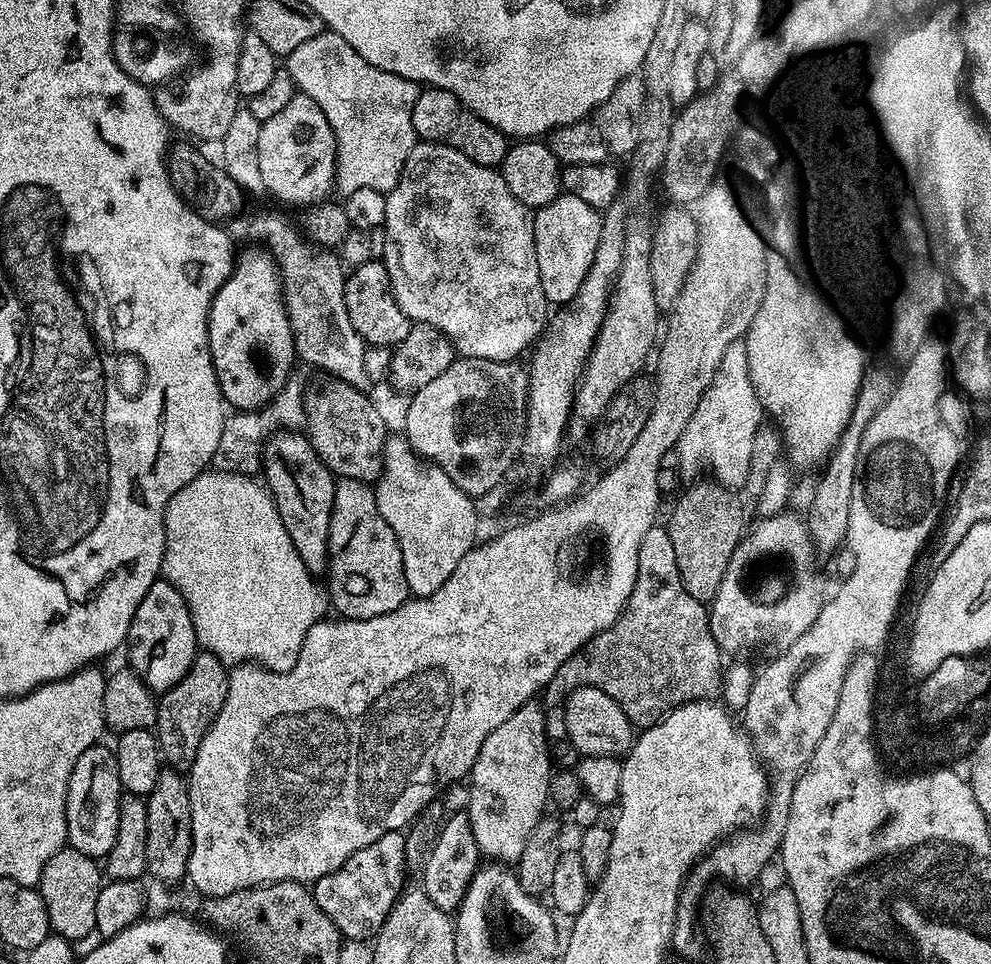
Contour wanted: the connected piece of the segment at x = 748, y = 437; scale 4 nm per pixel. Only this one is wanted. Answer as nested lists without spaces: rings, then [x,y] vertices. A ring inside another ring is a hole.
[[[740,372],[726,376],[723,379],[713,380],[702,402],[698,402],[698,410],[694,410],[694,418],[686,422],[686,430],[682,430],[682,438],[678,438],[674,456],[680,459],[678,472],[685,481],[695,481],[701,475],[700,468],[709,468],[713,472],[711,475],[719,483],[726,488],[736,490],[739,489],[739,484],[741,487],[748,482],[750,458],[754,450],[754,434],[762,423],[760,417],[762,400],[752,380],[745,373],[744,376]],[[720,393],[727,394],[728,398]]]

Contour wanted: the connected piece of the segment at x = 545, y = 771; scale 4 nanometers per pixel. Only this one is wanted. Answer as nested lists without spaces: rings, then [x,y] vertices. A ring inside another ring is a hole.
[[[529,702],[523,704],[518,710],[514,710],[514,714],[510,714],[510,718],[506,718],[506,722],[502,722],[502,726],[498,726],[498,730],[494,730],[494,734],[490,734],[490,738],[486,738],[486,742],[482,742],[482,750],[478,750],[478,758],[474,762],[470,773],[472,785],[468,788],[466,811],[470,818],[470,830],[474,836],[474,842],[480,851],[481,857],[487,858],[489,861],[499,862],[505,866],[515,865],[516,860],[522,858],[522,849],[525,848],[530,834],[545,815],[544,808],[546,809],[548,804],[548,783],[552,777],[554,765],[552,765],[551,760],[548,758],[548,736],[544,733],[544,730],[546,730],[545,709],[539,703]]]

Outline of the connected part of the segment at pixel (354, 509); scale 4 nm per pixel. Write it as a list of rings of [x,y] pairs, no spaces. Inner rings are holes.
[[[337,479],[328,530],[326,592],[341,617],[369,620],[398,610],[409,599],[408,583],[394,530],[378,514],[376,493],[365,481]]]

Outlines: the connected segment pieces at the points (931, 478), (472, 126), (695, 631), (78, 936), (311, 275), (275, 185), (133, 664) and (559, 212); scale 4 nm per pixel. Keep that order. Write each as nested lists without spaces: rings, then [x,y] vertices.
[[[930,338],[922,342],[922,346],[918,346],[917,352],[914,353],[914,358],[906,361],[903,365],[904,373],[899,373],[898,383],[890,398],[884,403],[882,410],[878,410],[878,414],[870,418],[870,426],[866,426],[866,434],[862,434],[860,465],[856,467],[854,498],[850,498],[850,518],[846,537],[846,547],[854,554],[853,574],[839,581],[840,589],[833,596],[831,593],[825,599],[824,605],[820,607],[818,618],[810,626],[810,630],[806,630],[806,634],[802,634],[798,642],[783,649],[777,655],[780,656],[777,660],[770,661],[761,672],[759,670],[755,673],[749,700],[742,709],[743,731],[757,757],[762,761],[770,781],[768,802],[764,809],[762,823],[759,825],[761,828],[756,832],[756,840],[728,838],[717,843],[704,859],[694,865],[690,873],[691,883],[693,880],[694,883],[700,884],[713,876],[716,882],[723,882],[725,885],[744,890],[747,889],[747,884],[752,884],[759,878],[760,871],[771,860],[773,863],[774,857],[780,851],[782,838],[786,834],[786,818],[790,818],[790,802],[794,794],[794,786],[802,770],[810,762],[818,742],[822,742],[822,734],[826,734],[834,718],[838,694],[842,690],[842,678],[846,678],[846,670],[850,662],[858,655],[875,653],[877,651],[875,648],[889,639],[889,633],[894,628],[892,619],[896,616],[900,595],[908,584],[908,575],[910,577],[913,575],[914,565],[941,519],[942,509],[950,492],[949,484],[962,460],[960,440],[951,432],[953,429],[942,422],[942,415],[939,412],[939,399],[950,384],[950,361],[945,341],[936,339]]]
[[[425,87],[418,102],[414,102],[414,130],[421,141],[429,144],[445,144],[478,162],[483,168],[499,169],[510,147],[509,137],[503,136],[490,122],[478,118],[454,94],[441,88]]]
[[[652,525],[638,546],[638,578],[622,614],[606,630],[584,643],[569,660],[562,662],[562,666],[558,666],[558,674],[554,674],[549,682],[552,692],[542,692],[543,707],[550,704],[563,705],[567,697],[580,687],[594,687],[609,695],[625,712],[629,722],[643,730],[651,724],[657,724],[663,716],[684,704],[708,702],[719,697],[722,653],[714,642],[708,613],[709,609],[690,598],[690,594],[686,594],[686,586],[682,586],[682,574],[678,574],[678,558],[674,558],[674,544],[667,527]]]
[[[66,846],[54,854],[54,858],[46,862],[46,870],[42,870],[38,891],[42,902],[46,902],[46,914],[50,918],[52,932],[63,940],[77,942],[96,932],[94,905],[98,902],[102,887],[102,868],[96,864],[99,863],[93,857]]]
[[[266,212],[254,220],[246,217],[240,230],[245,243],[265,244],[280,271],[284,308],[294,333],[297,357],[328,373],[337,381],[354,386],[360,392],[371,393],[373,386],[362,374],[362,358],[367,345],[350,324],[346,313],[344,272],[336,254],[328,250],[317,253],[306,250],[296,231],[278,214]]]
[[[297,94],[274,114],[274,118],[263,121],[258,134],[258,163],[264,183],[263,191],[284,204],[304,204],[303,206],[319,206],[333,195],[336,182],[336,139],[334,130],[330,130],[330,122],[326,122],[326,114],[309,96]]]
[[[156,580],[154,586],[146,590],[146,598],[142,598],[134,614],[134,622],[130,622],[127,648],[127,667],[136,672],[138,678],[142,678],[152,693],[166,693],[182,682],[182,678],[186,678],[186,670],[190,670],[198,651],[194,622],[182,594],[178,594],[175,586],[167,580]]]
[[[571,194],[556,196],[546,206],[535,209],[534,212],[534,250],[538,254],[538,278],[542,278],[542,290],[549,305],[563,306],[571,302],[583,279],[594,262],[598,251],[599,238],[602,236],[602,216],[597,209],[592,208],[582,198]]]

